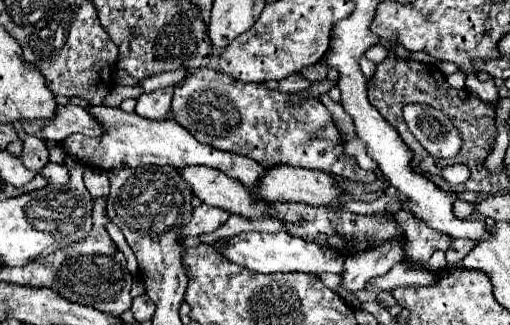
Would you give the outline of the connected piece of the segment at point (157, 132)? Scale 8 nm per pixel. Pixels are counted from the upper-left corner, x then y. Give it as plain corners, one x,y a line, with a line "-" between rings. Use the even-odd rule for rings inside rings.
91,106
87,108
105,124
105,136
99,136
97,140
89,140
85,136
71,136
63,142
63,148
69,156
81,160
85,166
101,168
101,170
121,170
121,168
139,168
139,166
209,166
217,168
223,174
227,174
233,180
239,180
253,196
253,200
261,200
259,194
259,180
265,172
261,164
255,160
249,160
245,156
233,156
233,152
221,152
217,148
209,148
207,144
201,144
195,140
193,134
189,134
181,124
175,120
147,120
137,114
127,114
121,108
107,108
107,106

